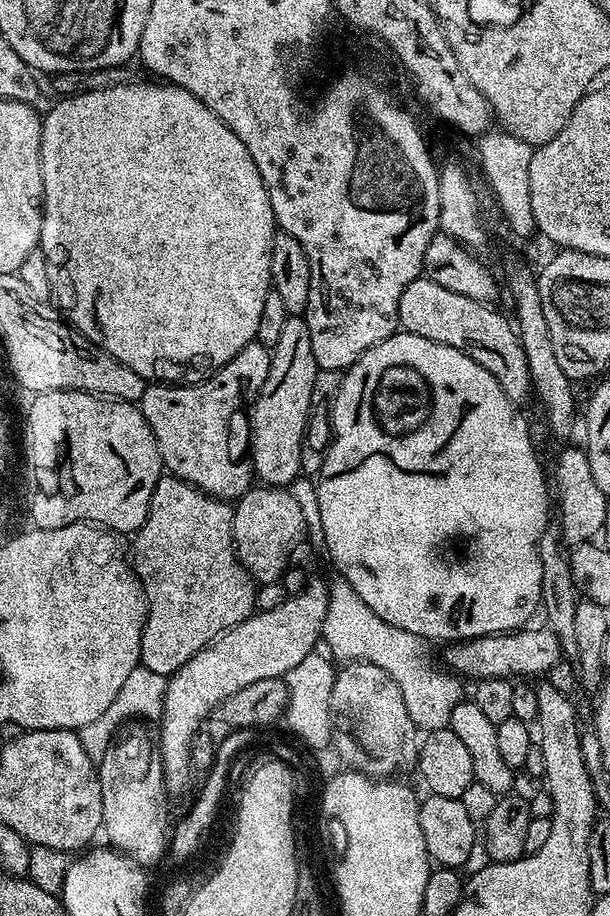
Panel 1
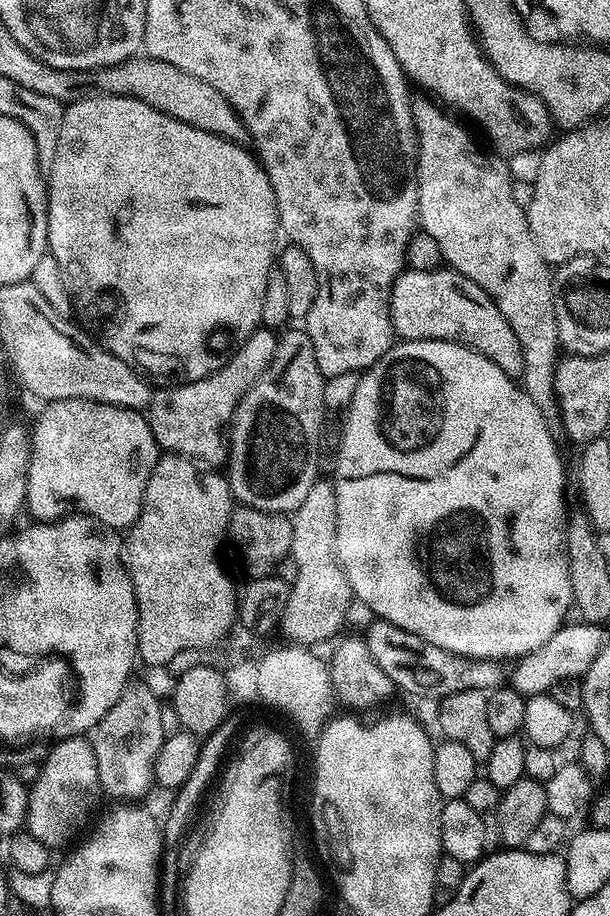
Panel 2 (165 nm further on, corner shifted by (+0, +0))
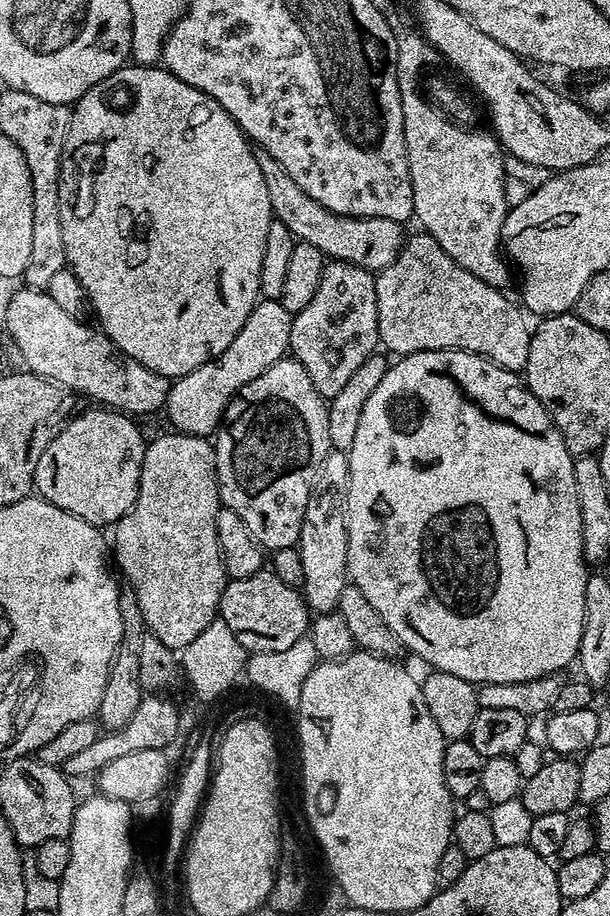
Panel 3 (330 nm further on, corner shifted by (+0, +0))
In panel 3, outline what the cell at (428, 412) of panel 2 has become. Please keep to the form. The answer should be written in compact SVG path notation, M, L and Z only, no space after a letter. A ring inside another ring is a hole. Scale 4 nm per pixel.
M443 348L433 352L411 352L409 356L401 356L395 362L389 363L382 382L378 382L374 394L366 402L366 410L362 410L362 418L358 421L358 434L354 434L354 446L347 451L350 462L350 490L346 497L346 511L348 513L348 574L351 583L362 590L364 597L370 601L370 606L382 614L382 622L394 630L394 634L400 640L405 649L408 648L416 656L421 656L426 663L437 672L455 674L466 682L477 686L493 684L494 682L526 682L539 676L551 676L563 673L563 668L568 663L577 659L580 643L582 642L582 626L584 625L584 611L586 610L586 582L590 575L590 565L584 558L582 550L582 510L578 506L578 490L574 490L574 466L573 457L568 452L566 442L562 434L554 426L550 414L534 398L534 394L528 389L527 383L517 373L508 372L500 368L493 360L487 360L485 356L475 356L473 352L459 352L456 348Z

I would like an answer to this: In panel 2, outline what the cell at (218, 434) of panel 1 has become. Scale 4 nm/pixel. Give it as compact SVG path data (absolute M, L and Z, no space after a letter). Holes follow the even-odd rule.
M261 326L256 331L247 333L245 340L248 341L217 372L212 372L201 380L192 380L189 384L176 384L173 388L157 387L152 393L152 401L148 403L146 415L150 430L161 449L168 454L187 456L189 460L195 460L204 466L223 465L228 459L226 429L232 423L234 410L241 398L248 393L251 384L263 374L266 366L270 366L270 358L274 358L277 339L277 333L273 329Z

